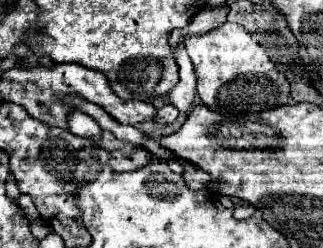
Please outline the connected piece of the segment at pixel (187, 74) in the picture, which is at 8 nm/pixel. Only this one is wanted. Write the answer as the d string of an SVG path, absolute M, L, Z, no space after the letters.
M183 44L177 46L175 60L177 60L177 66L179 66L179 82L177 82L177 86L173 86L173 90L169 90L169 94L163 94L159 98L165 104L173 104L175 108L179 108L179 112L191 112L195 92L197 92L195 90L195 72L193 72L189 56L185 54Z

